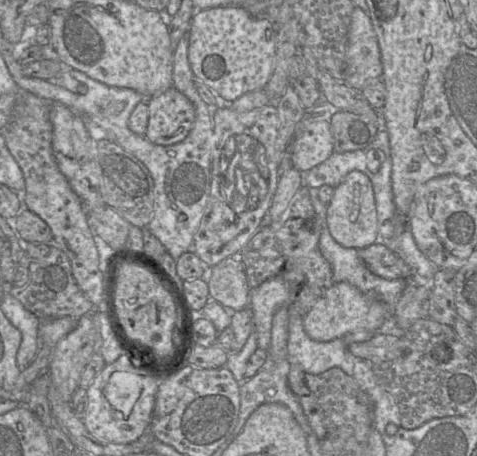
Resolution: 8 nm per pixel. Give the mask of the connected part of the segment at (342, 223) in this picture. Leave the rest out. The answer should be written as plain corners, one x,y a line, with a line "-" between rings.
353,170
335,188
333,197
327,205
327,225
332,237
344,247
364,248
378,240
378,220
373,186
365,173

